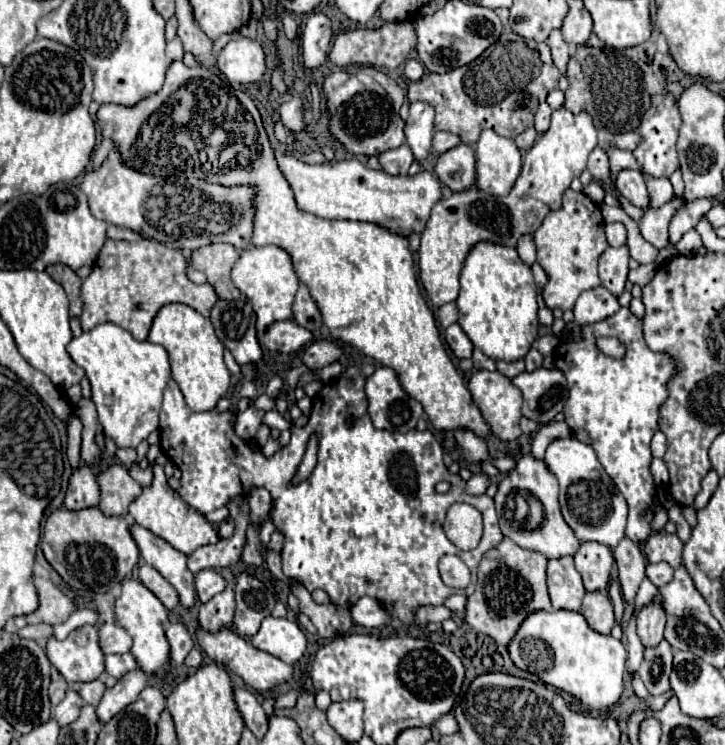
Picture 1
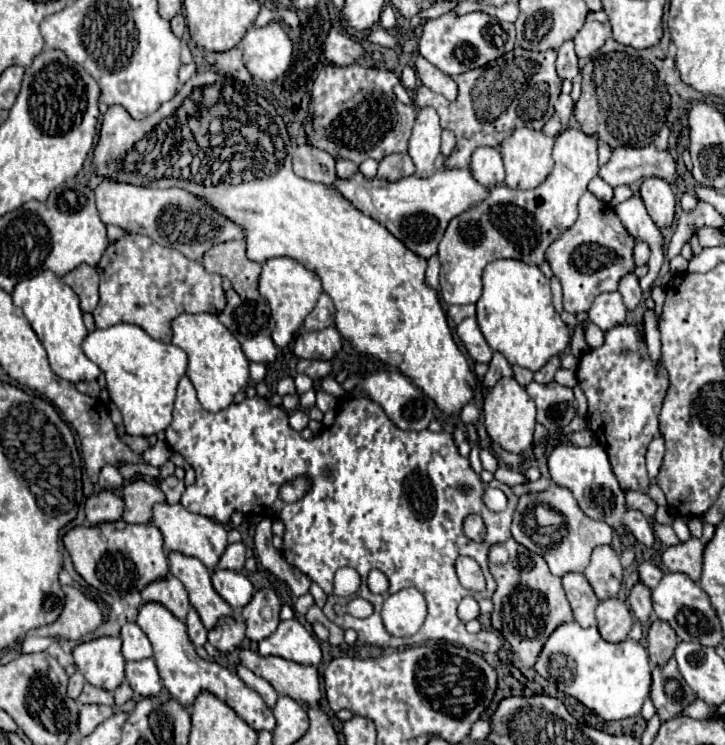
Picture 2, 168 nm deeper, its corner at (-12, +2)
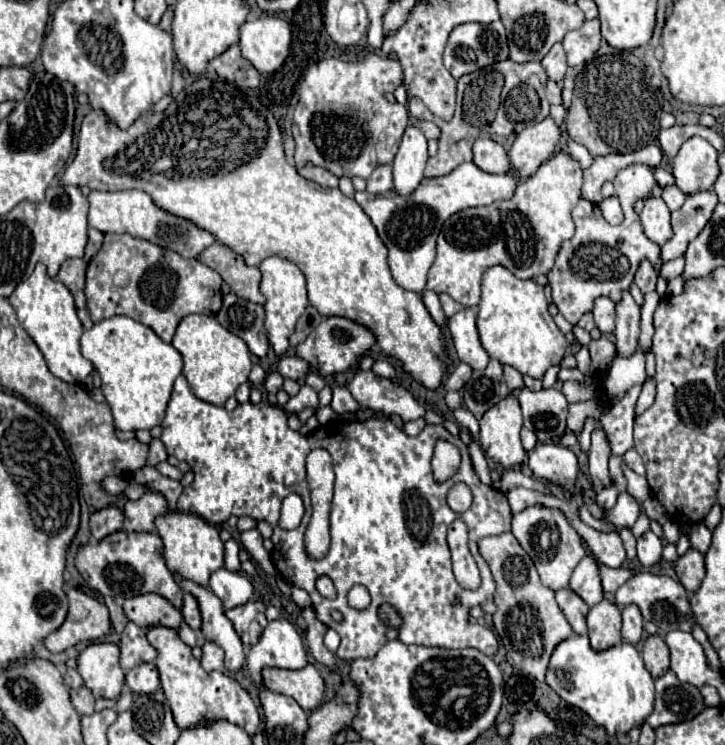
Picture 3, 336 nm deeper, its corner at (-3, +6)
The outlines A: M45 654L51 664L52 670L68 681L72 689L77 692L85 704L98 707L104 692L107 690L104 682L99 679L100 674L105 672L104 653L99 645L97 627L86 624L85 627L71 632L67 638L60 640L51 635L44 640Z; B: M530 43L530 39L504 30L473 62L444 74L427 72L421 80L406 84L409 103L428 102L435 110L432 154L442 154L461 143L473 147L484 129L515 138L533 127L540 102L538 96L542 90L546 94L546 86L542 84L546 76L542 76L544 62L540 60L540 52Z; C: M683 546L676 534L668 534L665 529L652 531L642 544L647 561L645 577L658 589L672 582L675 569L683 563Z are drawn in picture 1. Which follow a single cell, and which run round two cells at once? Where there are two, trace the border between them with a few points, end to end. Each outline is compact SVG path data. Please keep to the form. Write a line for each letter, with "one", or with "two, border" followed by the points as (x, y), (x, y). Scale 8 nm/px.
A: two, border (98, 679), (75, 681), (70, 685)
B: two, border (434, 131), (452, 131), (457, 133), (463, 142)
C: two, border (647, 563), (666, 561), (674, 569)

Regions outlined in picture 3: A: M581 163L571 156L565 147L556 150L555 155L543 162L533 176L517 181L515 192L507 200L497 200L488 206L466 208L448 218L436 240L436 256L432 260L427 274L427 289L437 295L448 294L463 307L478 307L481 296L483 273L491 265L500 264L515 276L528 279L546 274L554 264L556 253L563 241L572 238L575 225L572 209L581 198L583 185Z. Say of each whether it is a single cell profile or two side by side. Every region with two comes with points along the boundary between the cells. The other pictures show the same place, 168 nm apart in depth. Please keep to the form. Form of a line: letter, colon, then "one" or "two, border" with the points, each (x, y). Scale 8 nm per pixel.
A: one

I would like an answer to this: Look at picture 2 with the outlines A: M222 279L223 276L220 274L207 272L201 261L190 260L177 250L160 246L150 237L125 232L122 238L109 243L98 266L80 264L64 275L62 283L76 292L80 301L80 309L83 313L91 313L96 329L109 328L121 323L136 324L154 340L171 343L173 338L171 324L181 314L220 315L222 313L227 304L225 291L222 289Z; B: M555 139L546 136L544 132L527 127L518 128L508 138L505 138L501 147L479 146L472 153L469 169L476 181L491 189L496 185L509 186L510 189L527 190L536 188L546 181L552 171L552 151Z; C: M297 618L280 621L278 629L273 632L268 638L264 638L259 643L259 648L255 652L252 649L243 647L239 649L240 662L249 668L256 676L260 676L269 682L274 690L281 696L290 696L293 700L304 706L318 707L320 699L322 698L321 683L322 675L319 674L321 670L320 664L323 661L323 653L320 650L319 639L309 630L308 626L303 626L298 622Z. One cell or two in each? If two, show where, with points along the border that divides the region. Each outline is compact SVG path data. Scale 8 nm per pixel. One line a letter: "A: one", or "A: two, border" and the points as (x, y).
A: two, border (95, 267), (98, 276), (98, 300), (94, 309), (90, 312)
B: two, border (499, 147), (504, 166), (504, 183)
C: two, border (256, 653), (262, 656), (278, 655), (297, 663), (316, 664), (319, 666)

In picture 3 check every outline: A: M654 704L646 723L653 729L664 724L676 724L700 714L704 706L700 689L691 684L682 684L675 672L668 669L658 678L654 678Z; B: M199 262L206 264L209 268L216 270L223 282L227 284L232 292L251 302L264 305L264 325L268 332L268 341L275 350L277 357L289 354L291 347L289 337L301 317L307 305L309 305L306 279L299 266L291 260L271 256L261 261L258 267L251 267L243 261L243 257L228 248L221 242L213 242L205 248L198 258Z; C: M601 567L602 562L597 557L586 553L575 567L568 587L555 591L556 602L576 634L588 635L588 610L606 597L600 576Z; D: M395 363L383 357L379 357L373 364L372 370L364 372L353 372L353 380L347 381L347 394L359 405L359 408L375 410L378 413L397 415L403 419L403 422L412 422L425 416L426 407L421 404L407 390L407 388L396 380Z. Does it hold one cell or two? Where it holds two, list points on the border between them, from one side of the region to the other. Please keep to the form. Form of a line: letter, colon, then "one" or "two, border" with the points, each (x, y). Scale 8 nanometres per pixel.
A: one
B: two, border (258, 267), (259, 289), (265, 298), (264, 304)
C: two, border (568, 587), (579, 596), (590, 606)
D: two, border (372, 368), (378, 375), (388, 376), (396, 380)

